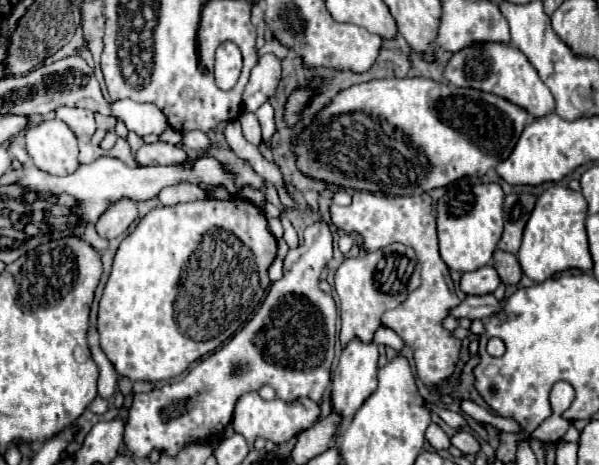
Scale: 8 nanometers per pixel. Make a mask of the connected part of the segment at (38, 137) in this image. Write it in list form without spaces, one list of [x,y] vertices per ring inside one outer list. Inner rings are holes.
[[[59,119],[31,125],[25,131],[33,165],[51,175],[69,175],[79,167],[79,147],[73,131]]]

